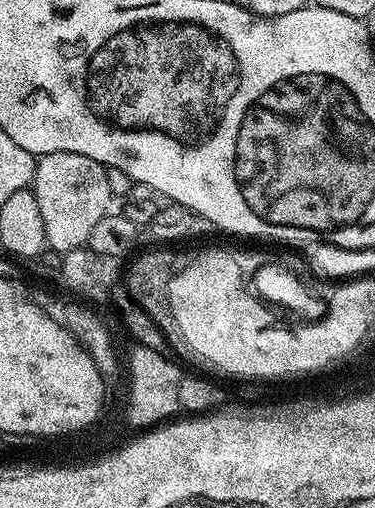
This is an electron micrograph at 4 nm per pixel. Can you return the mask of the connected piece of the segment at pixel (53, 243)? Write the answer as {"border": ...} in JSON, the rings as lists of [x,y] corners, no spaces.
{"border":[[[52,152],[35,161],[32,191],[43,217],[45,245],[58,252],[85,247],[92,228],[111,209],[112,195],[106,167],[76,152]]]}

